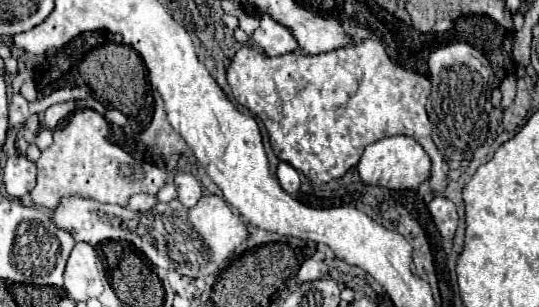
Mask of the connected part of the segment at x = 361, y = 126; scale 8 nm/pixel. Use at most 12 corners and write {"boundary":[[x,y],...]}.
{"boundary":[[270,16],[228,66],[280,160],[324,184],[430,136],[426,76],[376,40],[318,56]]}

